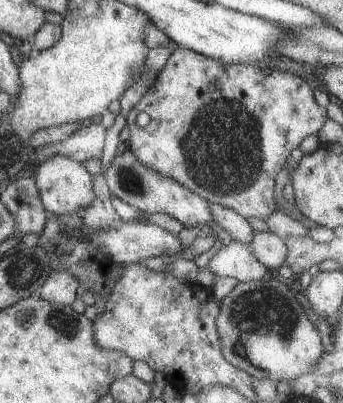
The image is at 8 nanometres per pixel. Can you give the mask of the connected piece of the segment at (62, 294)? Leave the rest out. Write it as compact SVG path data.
M51 270L40 285L39 297L57 305L70 305L76 296L77 280L69 270Z

